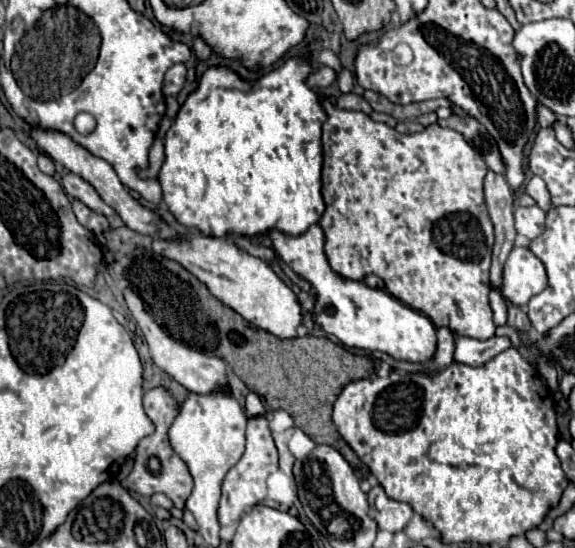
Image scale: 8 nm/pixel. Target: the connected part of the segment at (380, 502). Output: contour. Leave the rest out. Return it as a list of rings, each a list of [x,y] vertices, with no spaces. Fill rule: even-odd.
[[[381,486],[371,488],[367,496],[369,496],[369,516],[377,522],[379,530],[401,532],[409,524],[413,516],[413,508],[409,504],[387,498]]]

